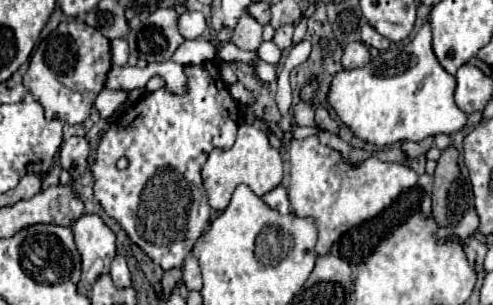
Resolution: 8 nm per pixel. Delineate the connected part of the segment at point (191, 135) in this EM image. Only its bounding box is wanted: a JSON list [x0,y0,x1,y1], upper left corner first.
[92,64,240,270]

